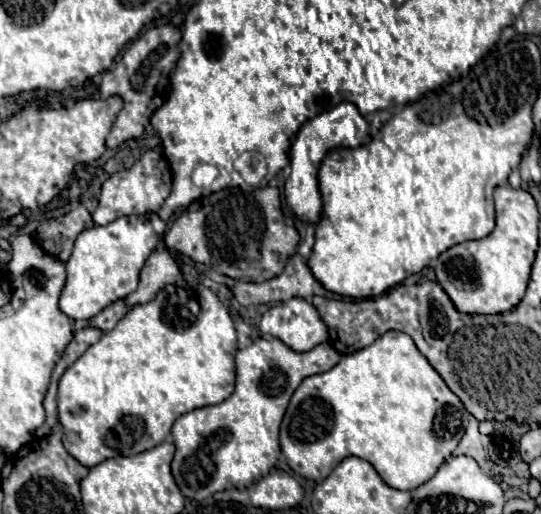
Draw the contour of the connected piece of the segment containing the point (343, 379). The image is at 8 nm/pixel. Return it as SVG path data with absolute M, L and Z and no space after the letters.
M388 331L372 345L352 355L342 355L330 371L306 377L300 383L290 399L280 427L282 453L290 469L306 479L322 481L342 459L356 455L372 463L372 467L390 487L400 491L416 489L426 483L446 461L446 455L440 451L438 437L432 429L438 411L432 393L444 391L452 393L446 389L442 377L428 363L428 359L416 349L414 341L402 331Z

